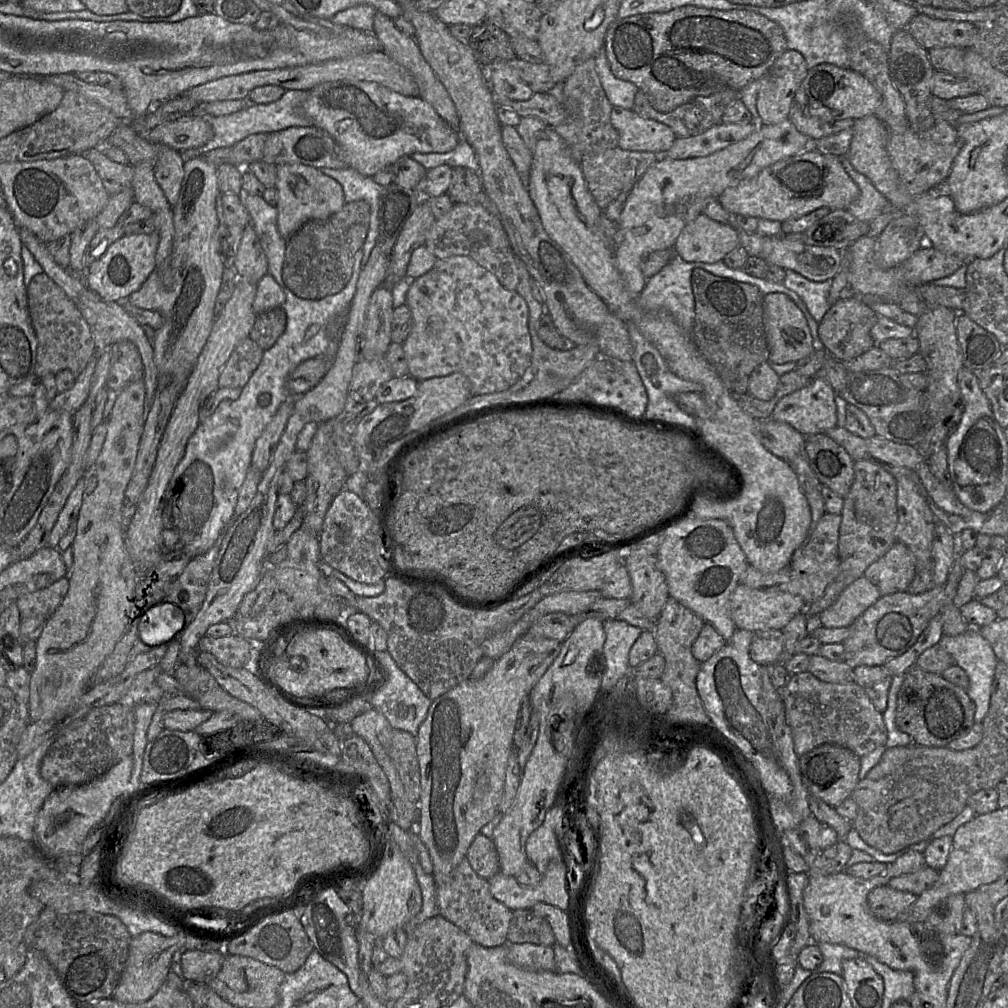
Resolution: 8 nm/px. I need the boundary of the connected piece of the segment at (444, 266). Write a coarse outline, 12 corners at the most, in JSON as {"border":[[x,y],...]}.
{"border":[[468,256],[411,280],[417,381],[471,394],[531,363],[526,301]]}

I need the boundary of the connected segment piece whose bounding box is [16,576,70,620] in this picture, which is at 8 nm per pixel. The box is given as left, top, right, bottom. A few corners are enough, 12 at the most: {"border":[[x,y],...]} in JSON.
{"border":[[65,576],[46,588],[20,596],[21,618],[48,620],[63,601]]}

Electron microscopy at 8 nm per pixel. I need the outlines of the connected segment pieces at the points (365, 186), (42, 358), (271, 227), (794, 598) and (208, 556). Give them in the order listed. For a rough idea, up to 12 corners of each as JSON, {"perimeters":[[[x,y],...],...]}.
{"perimeters":[[[322,167],[341,184],[346,203],[370,206],[361,268],[378,236],[379,198],[383,186],[351,168]],[[45,272],[27,287],[38,341],[35,375],[95,352],[87,321]],[[243,194],[243,203],[268,261],[281,276],[287,240],[277,227],[277,208],[262,196]],[[740,584],[730,597],[736,629],[782,630],[808,604]],[[225,531],[177,576],[165,603],[184,628],[205,600]]]}

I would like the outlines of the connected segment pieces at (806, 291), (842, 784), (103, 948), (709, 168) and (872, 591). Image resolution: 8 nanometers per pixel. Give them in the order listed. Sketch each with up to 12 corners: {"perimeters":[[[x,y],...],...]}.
{"perimeters":[[[793,270],[782,284],[797,293],[819,324],[832,281],[815,282]],[[835,744],[799,757],[809,795],[831,807],[860,781],[860,758]],[[44,907],[23,937],[78,1001],[111,998],[132,939],[114,915]],[[788,118],[708,156],[659,156],[616,224],[627,290],[709,200],[810,149]],[[861,576],[819,614],[826,628],[848,628],[880,597]]]}

